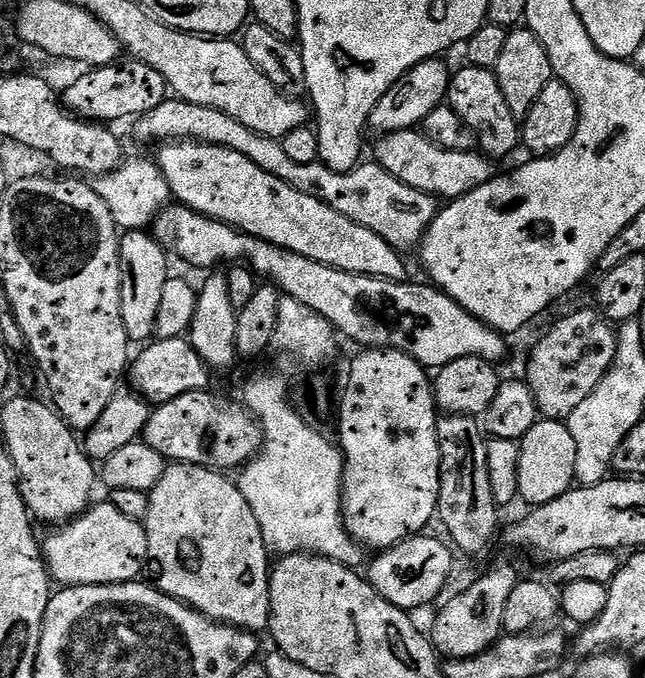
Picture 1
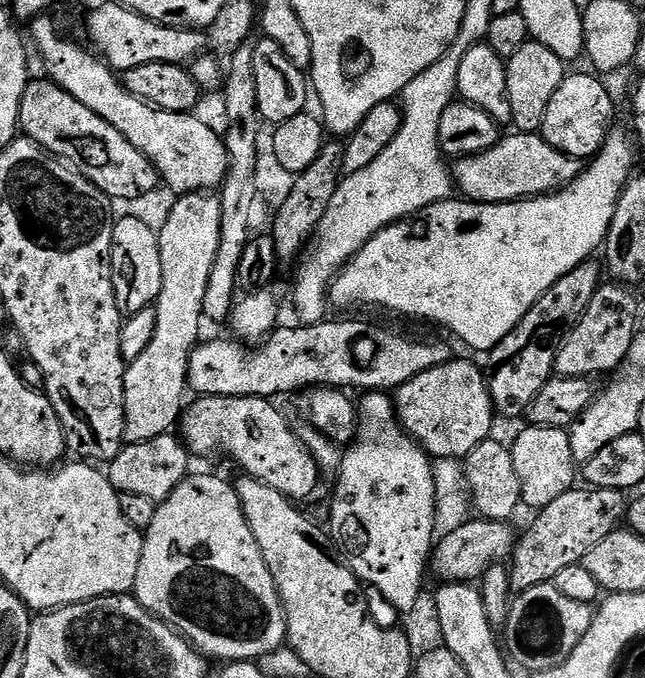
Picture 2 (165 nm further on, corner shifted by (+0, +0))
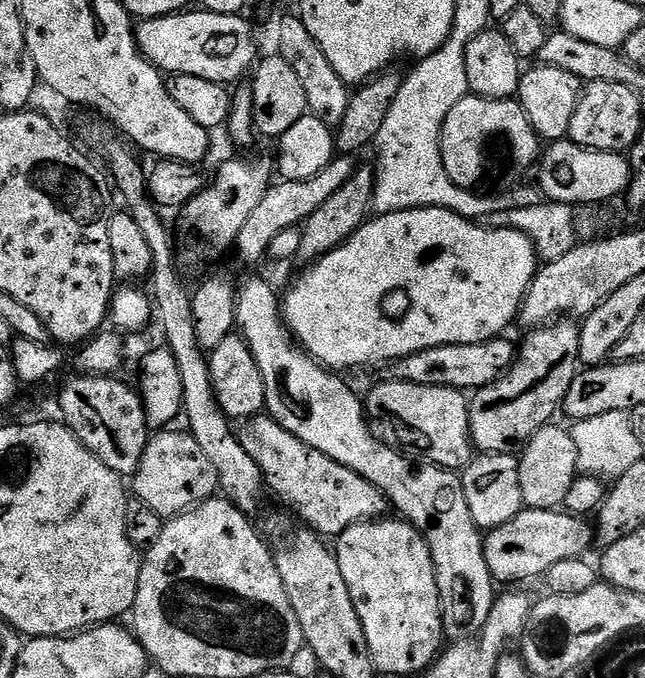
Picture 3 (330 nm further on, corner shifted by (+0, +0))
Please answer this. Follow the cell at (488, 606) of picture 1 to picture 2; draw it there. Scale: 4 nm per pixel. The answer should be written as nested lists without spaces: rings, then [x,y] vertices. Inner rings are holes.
[[[573,486],[562,498],[535,513],[536,521],[517,539],[510,557],[511,591],[519,594],[534,586],[551,584],[566,566],[583,564],[590,549],[606,534],[617,531],[626,516],[625,493],[619,488]]]

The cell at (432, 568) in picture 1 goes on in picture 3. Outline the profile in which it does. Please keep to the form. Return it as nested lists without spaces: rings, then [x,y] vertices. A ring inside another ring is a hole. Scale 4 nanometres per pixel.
[[[525,508],[510,522],[502,526],[491,529],[484,536],[484,557],[486,566],[491,574],[493,581],[500,580],[504,586],[520,586],[523,580],[536,580],[547,577],[550,566],[555,566],[558,562],[566,562],[570,558],[581,558],[588,547],[594,544],[594,528],[587,519],[573,516],[567,510],[557,510],[555,508]]]

